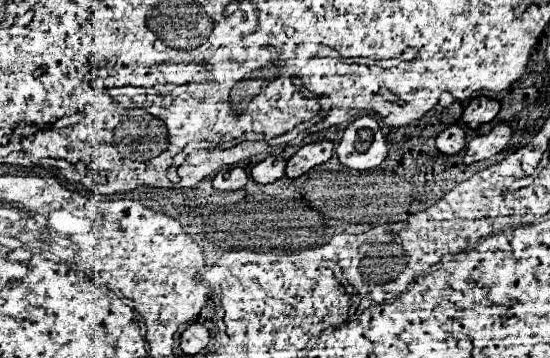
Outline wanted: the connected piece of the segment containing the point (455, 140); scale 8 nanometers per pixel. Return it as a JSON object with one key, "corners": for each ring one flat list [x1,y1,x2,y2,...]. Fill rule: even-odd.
{"corners":[[449,125,437,135,437,149,445,155,457,155,465,147,465,133,459,125]]}

